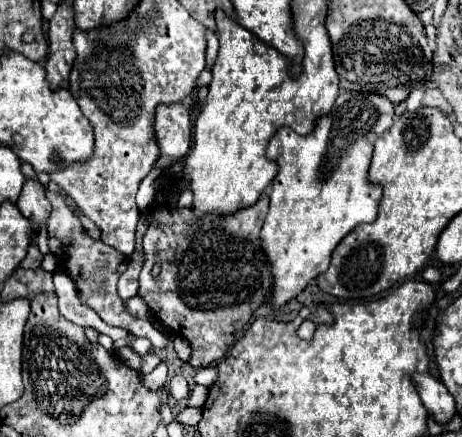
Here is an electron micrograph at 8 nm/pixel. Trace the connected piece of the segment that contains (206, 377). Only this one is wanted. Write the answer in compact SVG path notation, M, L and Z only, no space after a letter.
M207 367L200 369L194 381L197 385L202 385L204 387L210 387L214 381L217 379L217 370L214 367Z

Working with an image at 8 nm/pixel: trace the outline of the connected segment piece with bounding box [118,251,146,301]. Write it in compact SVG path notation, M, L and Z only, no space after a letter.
M136 251L132 257L130 257L130 265L128 269L122 273L120 281L118 281L118 295L126 301L130 297L136 297L138 295L138 275L140 275L140 265L144 265L144 253L142 251Z

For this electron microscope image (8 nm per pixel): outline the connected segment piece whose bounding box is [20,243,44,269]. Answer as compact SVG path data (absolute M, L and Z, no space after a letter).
M32 243L30 247L28 247L28 255L26 255L26 259L20 263L20 267L22 269L32 269L32 267L40 267L40 263L42 263L42 259L44 259L44 255L38 251L38 247Z

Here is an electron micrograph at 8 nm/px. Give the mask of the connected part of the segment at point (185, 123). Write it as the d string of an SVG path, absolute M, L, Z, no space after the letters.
M182 103L156 107L156 139L160 145L160 159L156 167L166 169L186 157L190 149L190 115Z

